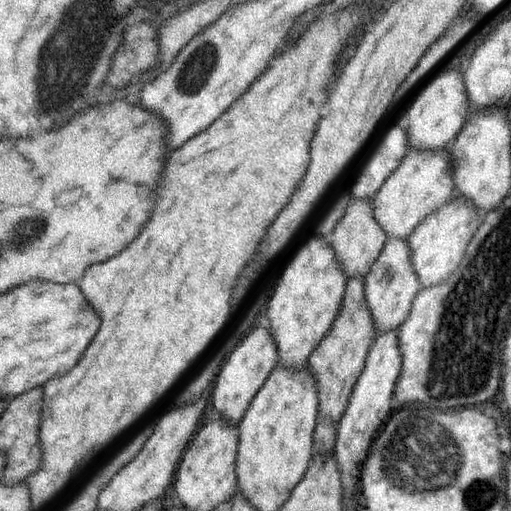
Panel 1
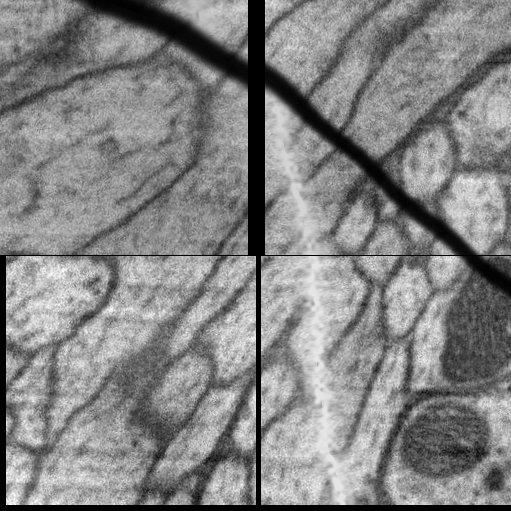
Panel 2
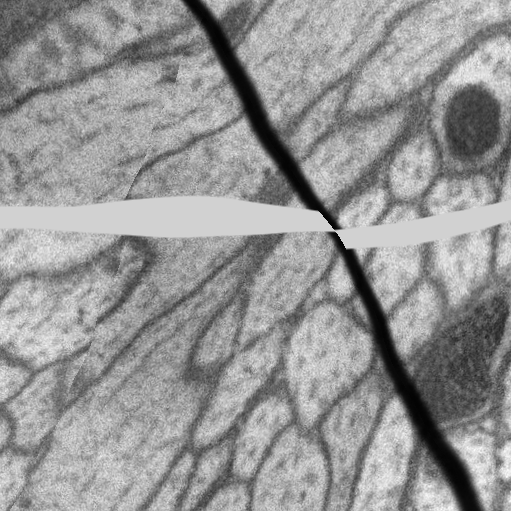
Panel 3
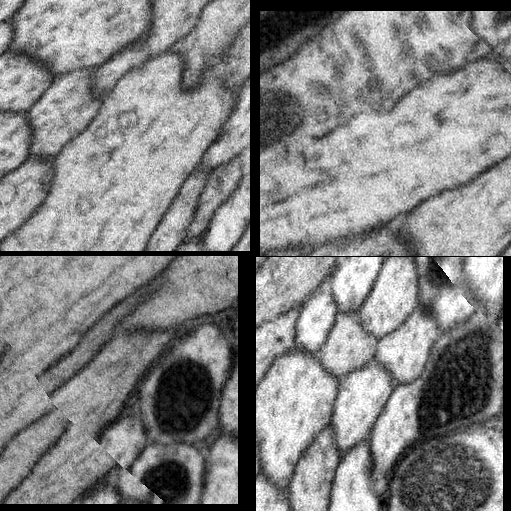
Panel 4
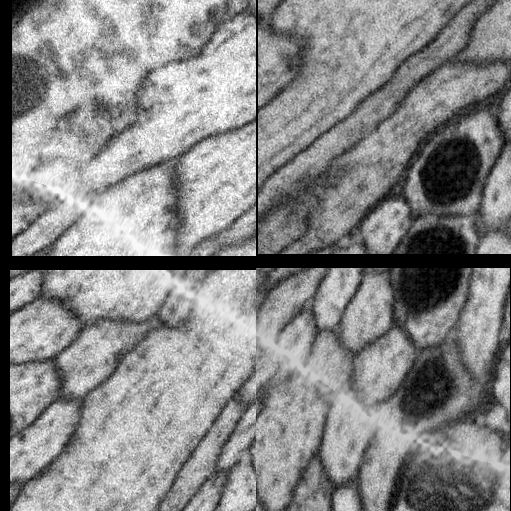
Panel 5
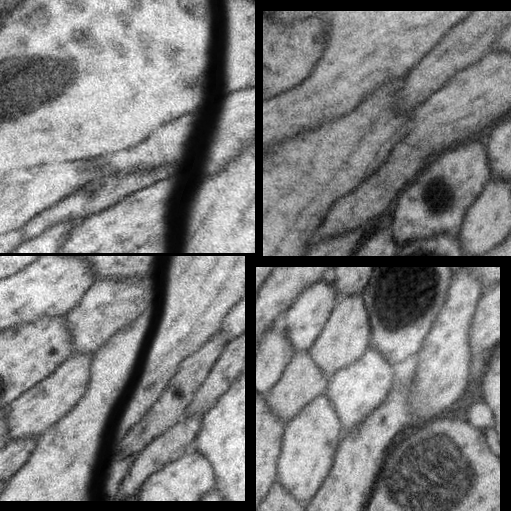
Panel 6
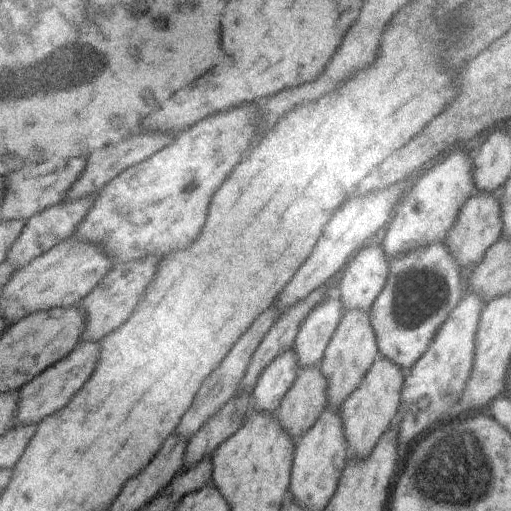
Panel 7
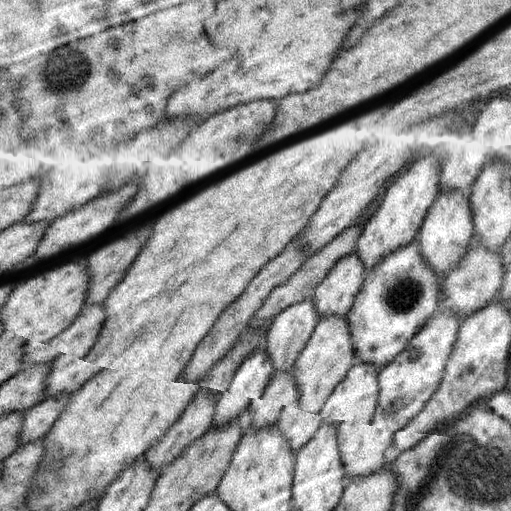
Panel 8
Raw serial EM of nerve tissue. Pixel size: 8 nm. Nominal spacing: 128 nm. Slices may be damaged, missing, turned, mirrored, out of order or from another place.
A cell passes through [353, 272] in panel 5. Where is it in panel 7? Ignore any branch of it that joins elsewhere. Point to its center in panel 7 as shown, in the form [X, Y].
[310, 345]

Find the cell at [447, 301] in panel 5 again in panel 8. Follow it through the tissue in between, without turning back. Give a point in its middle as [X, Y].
[397, 297]

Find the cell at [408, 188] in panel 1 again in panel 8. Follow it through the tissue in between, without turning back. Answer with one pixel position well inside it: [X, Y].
[329, 355]

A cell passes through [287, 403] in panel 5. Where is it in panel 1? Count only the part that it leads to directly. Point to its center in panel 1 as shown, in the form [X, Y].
[311, 288]

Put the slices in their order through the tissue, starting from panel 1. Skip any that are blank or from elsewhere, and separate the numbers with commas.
1, 2, 3, 4, 5, 6, 7, 8

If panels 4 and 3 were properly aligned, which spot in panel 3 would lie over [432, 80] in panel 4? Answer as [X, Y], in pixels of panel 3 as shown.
[169, 53]

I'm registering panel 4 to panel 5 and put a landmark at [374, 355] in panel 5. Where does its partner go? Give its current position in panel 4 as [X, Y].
[385, 359]

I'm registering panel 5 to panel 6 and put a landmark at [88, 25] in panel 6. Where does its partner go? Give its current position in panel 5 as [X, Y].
[75, 22]

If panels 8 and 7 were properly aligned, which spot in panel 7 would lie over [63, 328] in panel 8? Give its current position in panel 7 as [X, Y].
[74, 345]

